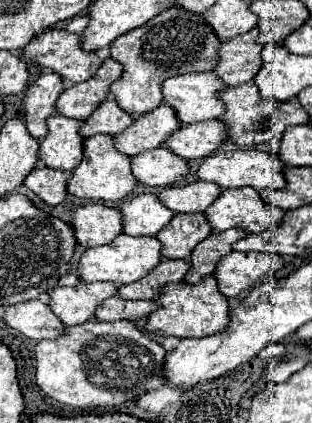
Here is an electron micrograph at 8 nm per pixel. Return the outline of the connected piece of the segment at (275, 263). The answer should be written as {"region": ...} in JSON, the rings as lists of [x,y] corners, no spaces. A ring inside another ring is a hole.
{"region":[[[229,253],[219,261],[215,269],[215,277],[219,283],[219,291],[227,297],[237,297],[249,291],[261,277],[267,273],[279,271],[285,267],[281,255],[273,253]]]}

